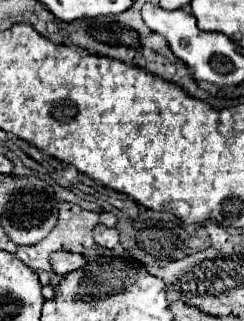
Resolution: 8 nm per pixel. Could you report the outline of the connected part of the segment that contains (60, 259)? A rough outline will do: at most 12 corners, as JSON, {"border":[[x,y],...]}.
{"border":[[52,254],[58,276],[84,268],[80,254]]}

